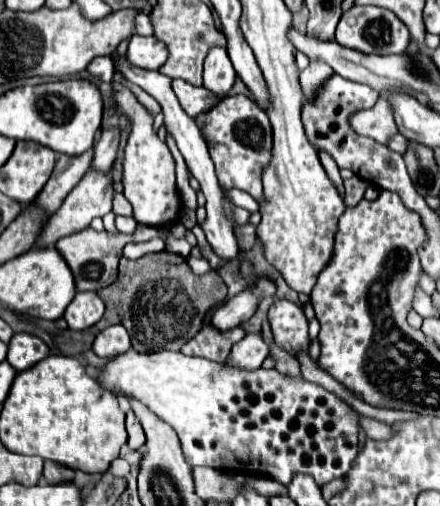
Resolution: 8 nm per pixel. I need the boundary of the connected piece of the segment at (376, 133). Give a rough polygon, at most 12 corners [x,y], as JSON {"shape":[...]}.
{"shape":[[387,97],[351,115],[351,127],[383,145],[397,133]]}

